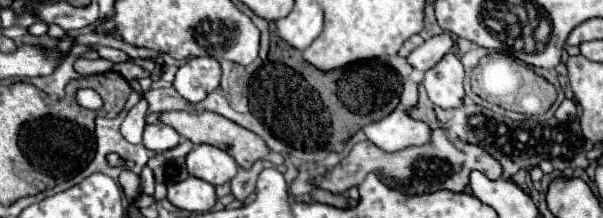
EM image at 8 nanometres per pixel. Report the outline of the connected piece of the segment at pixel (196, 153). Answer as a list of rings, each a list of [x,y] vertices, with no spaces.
[[[212,145],[194,147],[188,153],[186,163],[188,163],[188,173],[192,177],[200,177],[212,185],[222,185],[230,181],[238,171],[236,161],[226,151]]]

